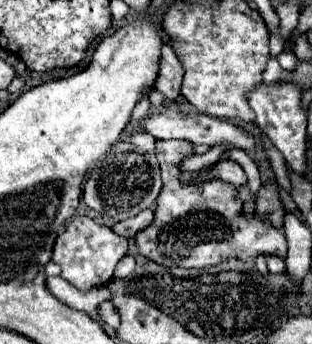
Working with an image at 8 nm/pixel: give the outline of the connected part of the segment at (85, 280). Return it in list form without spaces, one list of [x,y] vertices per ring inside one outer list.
[[[74,216],[68,220],[66,230],[58,234],[52,250],[52,262],[56,262],[62,272],[60,276],[68,280],[80,292],[88,292],[96,286],[106,286],[114,278],[114,268],[120,258],[128,252],[128,240],[118,236],[112,228],[96,224],[90,216]]]

